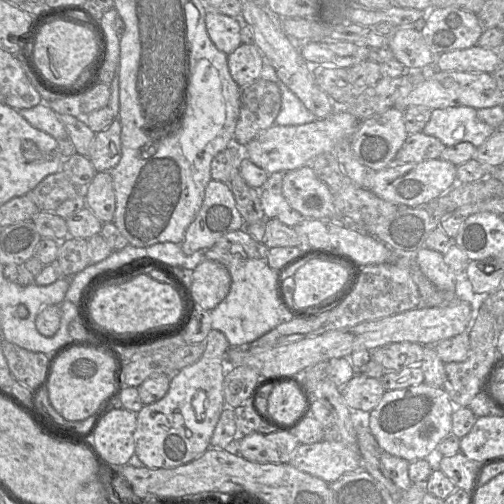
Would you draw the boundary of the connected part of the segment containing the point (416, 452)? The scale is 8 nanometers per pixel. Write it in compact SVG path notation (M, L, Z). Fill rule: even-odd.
M425 383L386 391L370 412L369 428L382 451L413 462L425 459L452 432L455 410L448 393Z

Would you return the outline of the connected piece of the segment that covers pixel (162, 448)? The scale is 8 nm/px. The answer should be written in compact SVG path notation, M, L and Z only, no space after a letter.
M212 329L204 342L201 358L173 373L167 394L157 402L144 405L137 413L135 454L145 467L174 468L193 461L211 447L214 429L226 407L223 382L229 348L226 336L221 331Z

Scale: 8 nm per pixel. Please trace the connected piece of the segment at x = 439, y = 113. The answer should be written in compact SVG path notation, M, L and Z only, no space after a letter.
M459 106L432 110L430 120L422 132L439 139L446 147L470 142L477 148L496 129L480 120L473 107Z

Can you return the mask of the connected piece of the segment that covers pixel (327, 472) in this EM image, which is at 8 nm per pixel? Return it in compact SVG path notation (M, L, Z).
M322 440L312 444L300 444L292 453L289 464L332 483L346 473L361 469L362 459L357 450L346 446L341 440Z

